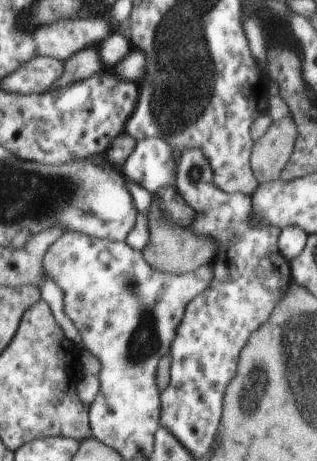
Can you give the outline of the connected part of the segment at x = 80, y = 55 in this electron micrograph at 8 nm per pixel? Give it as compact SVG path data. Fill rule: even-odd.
M90 46L89 48L84 48L81 52L76 52L71 58L64 62L64 66L64 76L53 85L53 89L49 89L49 92L53 91L55 88L90 79L93 75L102 73L106 70L105 65L102 63L100 52L95 46Z

